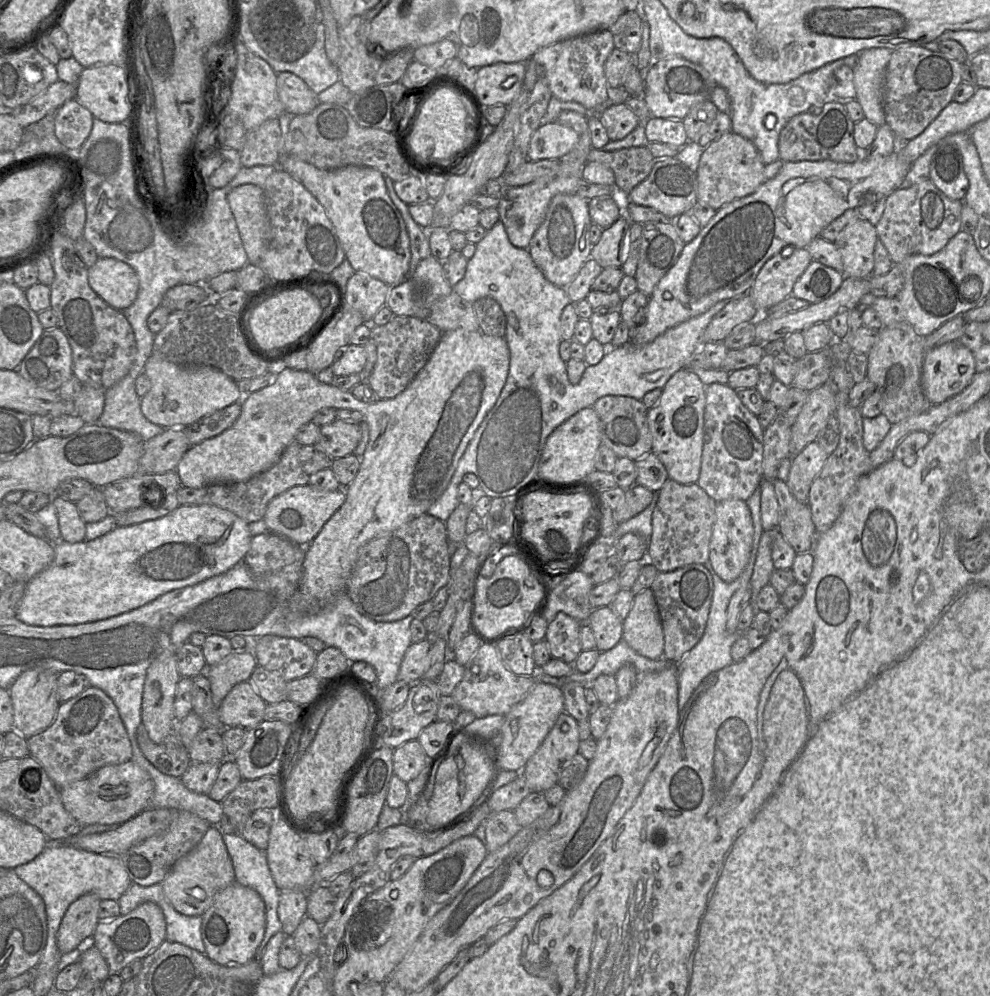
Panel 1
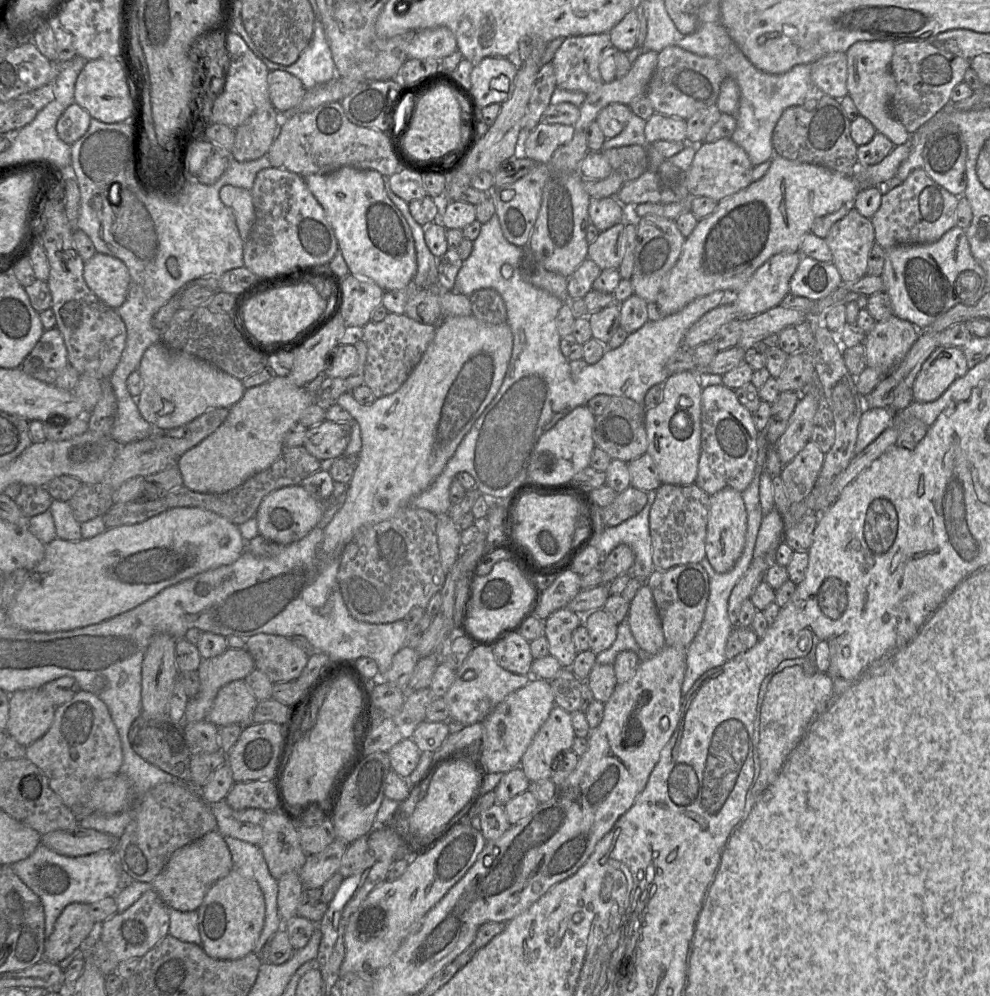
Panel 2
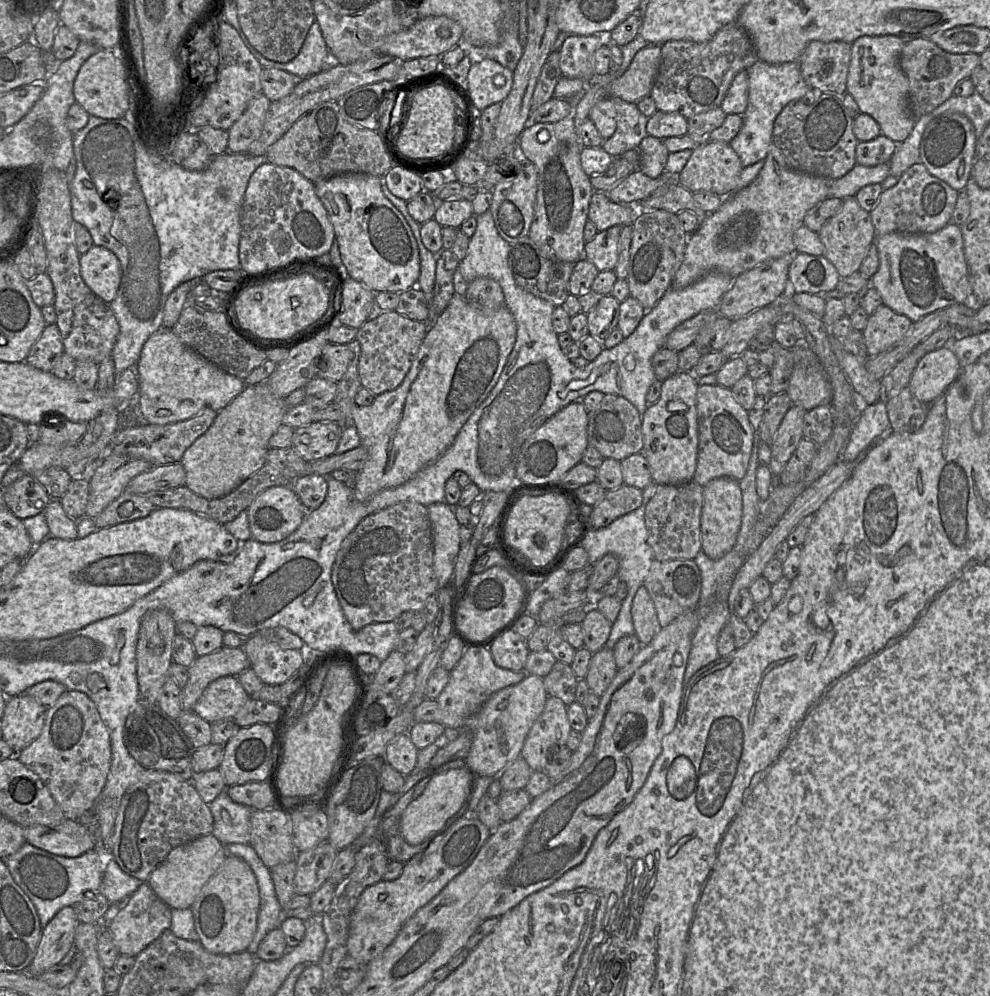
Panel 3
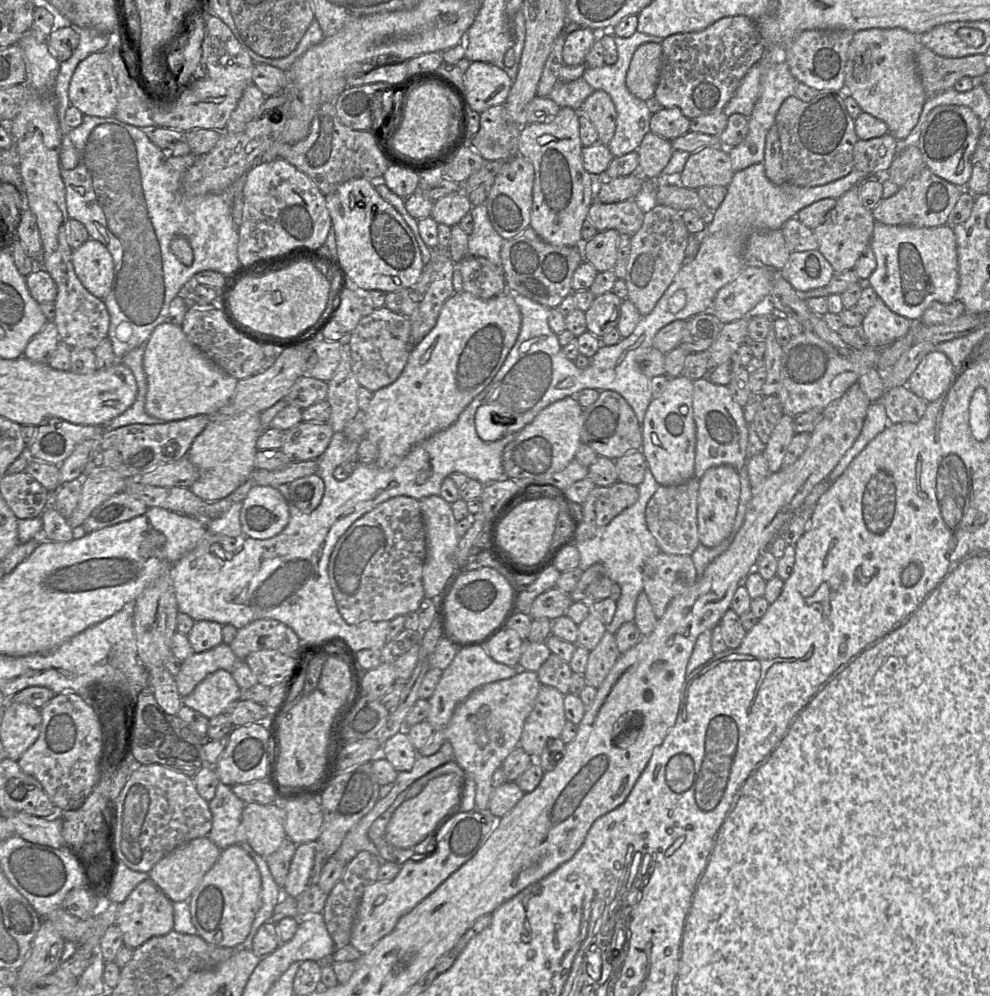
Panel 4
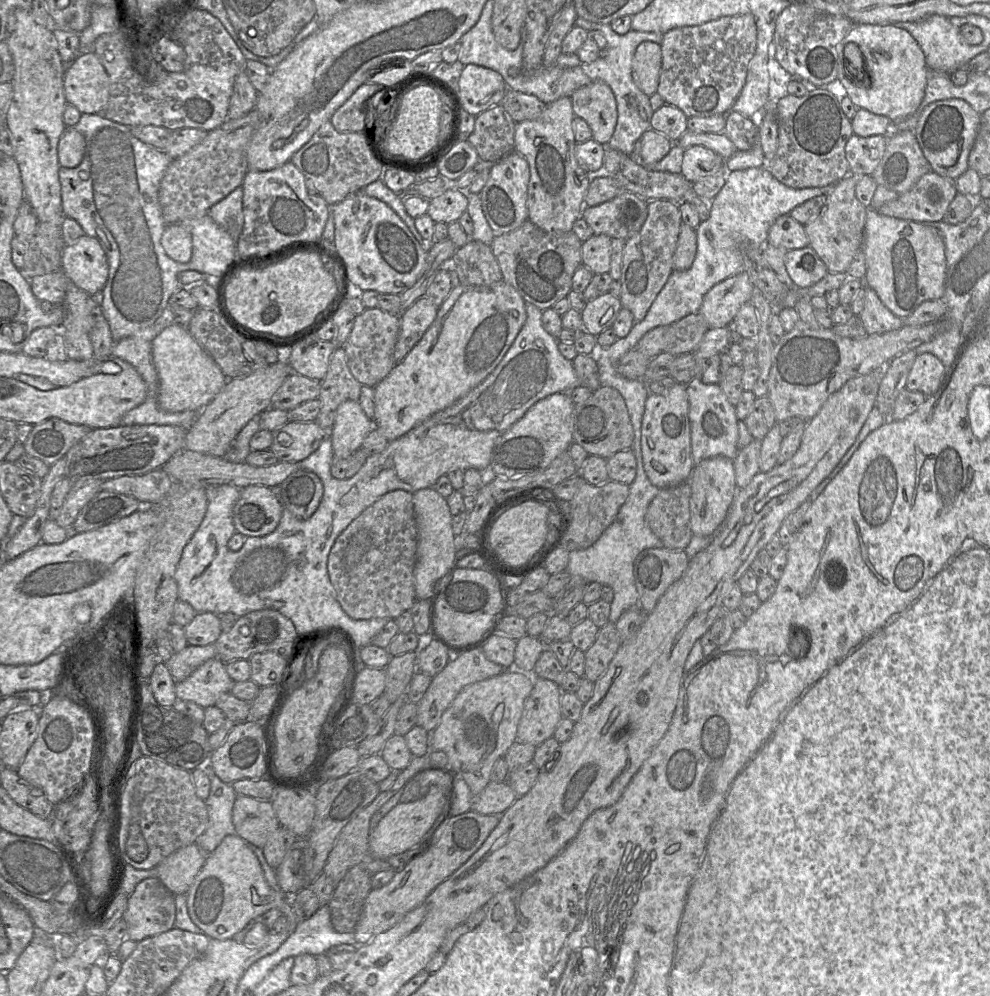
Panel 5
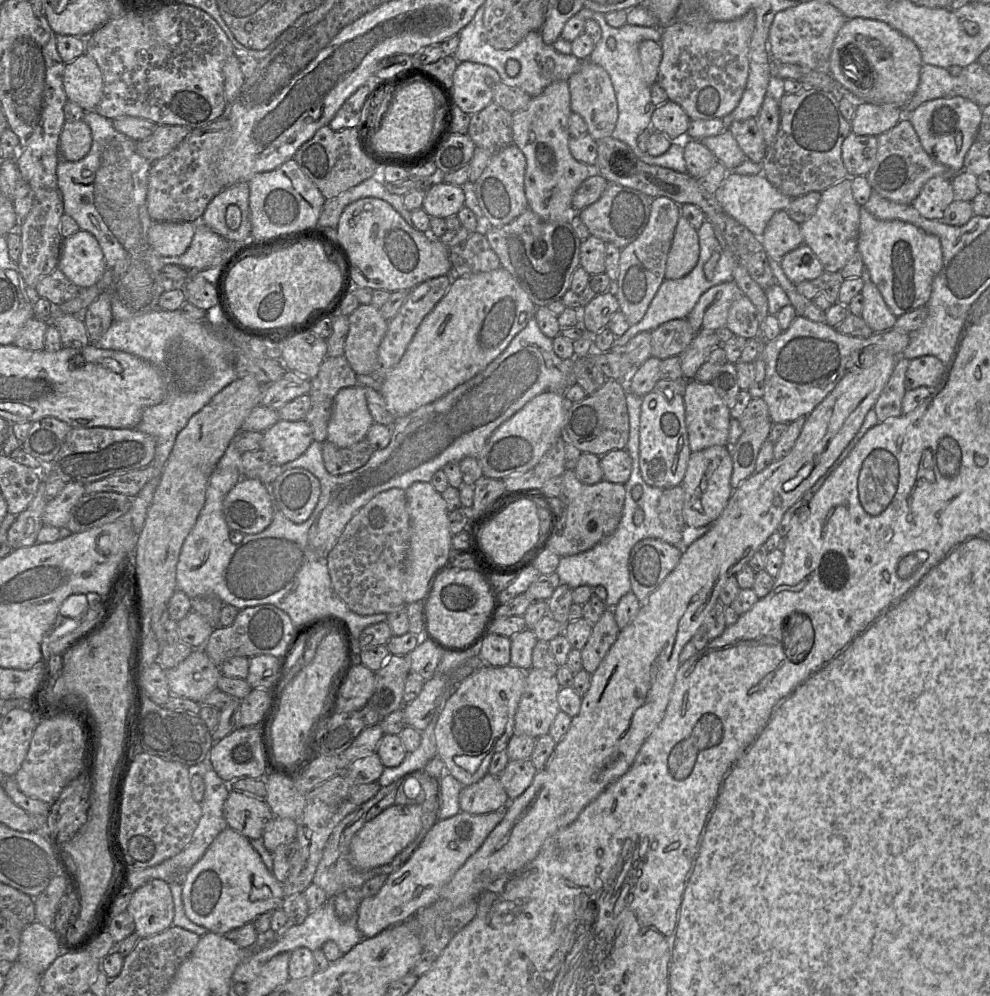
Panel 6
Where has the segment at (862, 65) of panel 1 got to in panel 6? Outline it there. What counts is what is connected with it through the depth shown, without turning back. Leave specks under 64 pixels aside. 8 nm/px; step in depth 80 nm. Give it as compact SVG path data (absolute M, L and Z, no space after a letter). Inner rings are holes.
M868 18L847 19L834 40L830 55L831 76L844 89L845 94L848 94L855 102L875 105L890 104L900 109L903 109L915 95L922 66L921 52L910 38L883 21ZM847 50L849 50L847 56L848 70L852 71L849 64L853 64L855 67L859 65L858 62L852 60L854 56L863 58L866 61L866 67L870 69L874 77L872 88L860 89L850 81L846 74L848 71L843 67Z

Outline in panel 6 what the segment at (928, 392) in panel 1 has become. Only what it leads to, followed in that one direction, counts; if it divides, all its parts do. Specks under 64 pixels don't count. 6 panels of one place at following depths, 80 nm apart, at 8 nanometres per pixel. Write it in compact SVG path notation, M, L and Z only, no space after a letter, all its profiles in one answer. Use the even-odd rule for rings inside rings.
M926 355L910 360L905 375L905 389L913 390L919 387L933 389L944 379L946 368L935 356Z

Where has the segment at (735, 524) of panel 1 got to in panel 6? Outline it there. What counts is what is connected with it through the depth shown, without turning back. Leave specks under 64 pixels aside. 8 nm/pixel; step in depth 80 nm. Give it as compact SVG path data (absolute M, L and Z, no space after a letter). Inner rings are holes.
M712 446L692 452L681 486L685 492L683 516L685 525L692 528L710 526L725 509L733 489L730 485L732 459L727 446Z

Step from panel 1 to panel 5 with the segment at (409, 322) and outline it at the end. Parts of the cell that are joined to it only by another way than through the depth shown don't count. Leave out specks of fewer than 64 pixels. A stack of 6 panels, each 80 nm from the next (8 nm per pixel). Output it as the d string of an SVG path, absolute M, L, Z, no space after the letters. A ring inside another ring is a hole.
M378 307L366 308L356 316L353 328L343 347L346 352L348 368L360 384L375 387L394 368L396 365L394 348L399 331L399 315L390 314Z

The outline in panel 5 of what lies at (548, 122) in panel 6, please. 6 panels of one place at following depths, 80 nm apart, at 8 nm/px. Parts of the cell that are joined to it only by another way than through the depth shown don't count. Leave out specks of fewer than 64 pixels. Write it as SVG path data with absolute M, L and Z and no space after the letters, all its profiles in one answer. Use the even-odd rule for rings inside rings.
M562 97L546 105L542 114L534 120L525 120L515 125L515 151L528 162L530 179L527 191L528 219L537 227L548 232L571 231L584 209L584 198L590 179L587 172L579 165L575 156L576 141L572 122L575 115L570 97Z

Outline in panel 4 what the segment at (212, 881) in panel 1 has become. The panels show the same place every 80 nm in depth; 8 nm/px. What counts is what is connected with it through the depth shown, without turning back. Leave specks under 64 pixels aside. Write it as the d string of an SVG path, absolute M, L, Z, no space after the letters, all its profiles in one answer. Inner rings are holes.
M208 837L193 839L166 854L149 872L149 878L173 902L186 901L220 856L221 849Z

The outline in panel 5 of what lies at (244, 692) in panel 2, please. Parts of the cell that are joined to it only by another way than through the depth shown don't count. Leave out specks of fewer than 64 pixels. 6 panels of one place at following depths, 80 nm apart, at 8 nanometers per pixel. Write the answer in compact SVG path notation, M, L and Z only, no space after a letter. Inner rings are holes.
M212 658L199 666L188 678L176 683L177 699L192 701L203 708L215 706L217 700L230 693L234 681L226 665L218 658Z

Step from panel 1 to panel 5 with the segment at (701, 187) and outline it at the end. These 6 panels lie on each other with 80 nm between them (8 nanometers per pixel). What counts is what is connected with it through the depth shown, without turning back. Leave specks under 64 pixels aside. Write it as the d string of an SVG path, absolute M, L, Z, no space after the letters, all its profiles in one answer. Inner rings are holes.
M704 146L685 149L681 174L692 184L718 171L726 170L726 161Z

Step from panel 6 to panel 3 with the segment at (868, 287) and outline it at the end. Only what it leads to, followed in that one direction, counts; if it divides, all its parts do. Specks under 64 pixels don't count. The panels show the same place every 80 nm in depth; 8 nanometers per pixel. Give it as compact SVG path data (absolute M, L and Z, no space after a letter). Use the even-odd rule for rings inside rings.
M880 305L869 315L863 337L870 357L884 352L898 343L909 330L912 321L897 314L886 305Z

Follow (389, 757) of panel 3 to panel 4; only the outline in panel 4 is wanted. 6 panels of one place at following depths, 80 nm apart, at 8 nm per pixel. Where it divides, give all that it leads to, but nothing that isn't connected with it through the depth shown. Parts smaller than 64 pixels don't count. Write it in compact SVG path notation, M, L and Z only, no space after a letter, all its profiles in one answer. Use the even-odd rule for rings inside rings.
M401 730L383 743L380 755L387 759L397 772L401 772L412 769L418 752L406 730Z

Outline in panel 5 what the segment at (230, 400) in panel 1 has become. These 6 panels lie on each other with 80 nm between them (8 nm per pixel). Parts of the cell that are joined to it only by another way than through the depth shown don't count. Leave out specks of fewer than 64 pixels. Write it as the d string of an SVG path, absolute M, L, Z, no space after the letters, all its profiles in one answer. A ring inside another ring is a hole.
M171 324L154 338L152 361L158 376L157 404L166 412L201 411L228 381L212 357L182 325Z

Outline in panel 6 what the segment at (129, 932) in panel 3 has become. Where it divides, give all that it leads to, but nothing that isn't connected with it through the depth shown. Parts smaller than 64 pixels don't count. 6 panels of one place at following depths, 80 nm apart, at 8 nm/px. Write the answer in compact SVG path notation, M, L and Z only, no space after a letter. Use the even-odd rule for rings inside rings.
M153 879L133 891L127 912L134 922L134 932L139 938L159 934L172 926L174 903L169 884L160 879Z

